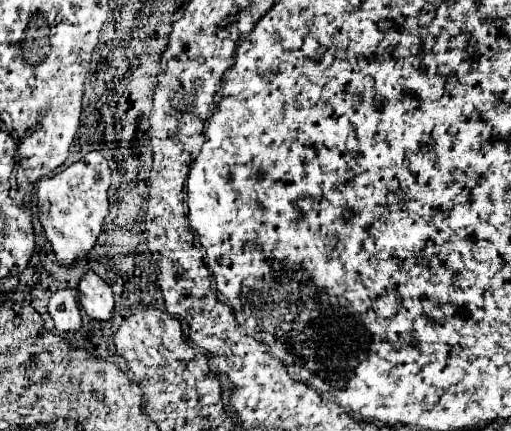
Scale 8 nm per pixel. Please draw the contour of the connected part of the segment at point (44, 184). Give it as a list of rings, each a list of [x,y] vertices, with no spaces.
[[[90,151],[80,161],[72,163],[54,177],[44,177],[36,185],[36,205],[38,217],[44,227],[46,239],[52,245],[56,261],[60,265],[74,265],[84,257],[94,245],[102,231],[104,219],[108,215],[108,187],[110,187],[110,167],[100,151]]]

